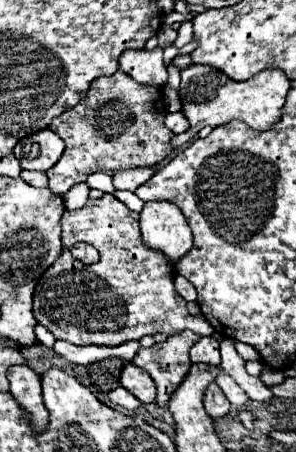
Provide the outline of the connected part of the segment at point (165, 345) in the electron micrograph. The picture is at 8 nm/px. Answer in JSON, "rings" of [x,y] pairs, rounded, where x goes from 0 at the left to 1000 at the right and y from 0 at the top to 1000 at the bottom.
{"rings":[[[628,730],[574,743],[561,757],[520,761],[514,770],[473,770],[446,805],[486,814],[534,858],[534,898],[561,898],[574,872],[615,850],[628,823],[642,819],[642,770],[676,752],[669,739]]]}

